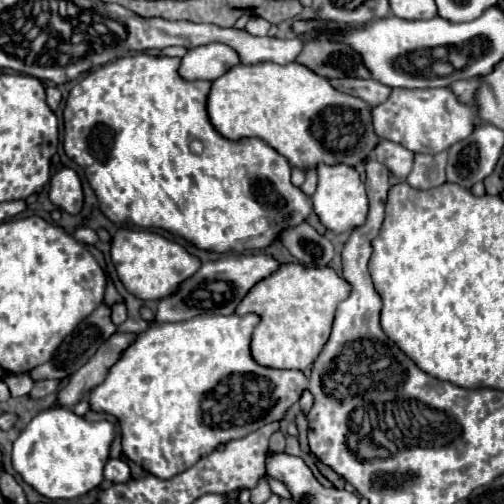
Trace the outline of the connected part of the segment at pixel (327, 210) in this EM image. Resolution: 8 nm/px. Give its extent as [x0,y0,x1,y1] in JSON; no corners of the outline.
[311,165,367,233]

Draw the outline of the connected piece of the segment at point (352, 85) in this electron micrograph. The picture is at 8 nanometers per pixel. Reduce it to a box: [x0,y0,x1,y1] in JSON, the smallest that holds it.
[331,77,391,107]

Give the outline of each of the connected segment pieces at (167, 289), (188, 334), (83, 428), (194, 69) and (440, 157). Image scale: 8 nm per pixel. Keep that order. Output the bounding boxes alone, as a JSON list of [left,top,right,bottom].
[[111,229,201,301],[89,315,309,479],[13,407,115,501],[179,43,241,81],[407,151,447,189]]

